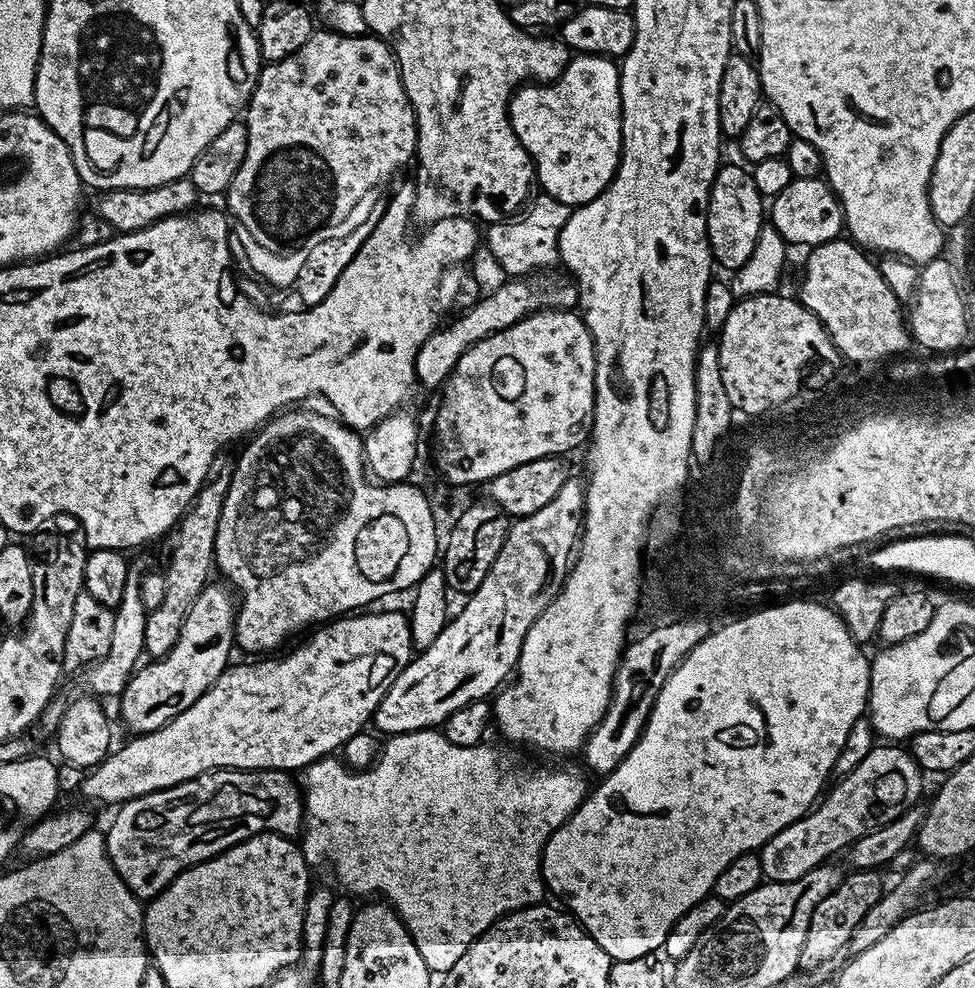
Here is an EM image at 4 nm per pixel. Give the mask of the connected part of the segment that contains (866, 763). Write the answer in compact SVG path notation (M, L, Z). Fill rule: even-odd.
M888 742L873 746L870 754L866 754L866 758L862 758L862 762L858 762L858 766L854 766L854 770L850 770L850 774L846 774L839 782L836 782L840 784L834 785L835 783L833 783L827 789L826 795L815 807L805 812L790 826L778 830L778 834L774 834L767 840L764 847L758 852L765 881L774 884L794 882L798 878L802 878L802 874L810 874L810 870L819 868L821 864L832 858L828 856L834 855L835 852L841 851L840 853L843 853L858 838L870 834L876 828L894 822L902 813L913 807L919 801L916 799L919 798L920 791L924 788L926 776L922 769L916 765L916 759L913 758L911 751L904 749L903 752L900 748L903 747L893 746Z

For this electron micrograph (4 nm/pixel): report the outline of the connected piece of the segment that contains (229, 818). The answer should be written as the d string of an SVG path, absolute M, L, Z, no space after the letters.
M216 769L203 772L178 786L127 800L115 811L117 813L109 828L105 829L108 857L123 884L137 899L148 902L186 869L212 860L250 837L266 832L297 837L303 825L303 793L291 776L283 769Z

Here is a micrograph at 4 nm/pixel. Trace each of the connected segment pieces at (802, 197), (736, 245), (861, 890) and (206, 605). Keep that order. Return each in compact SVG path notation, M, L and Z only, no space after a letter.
M793 178L790 186L782 190L782 194L771 197L770 222L790 246L825 244L837 239L845 231L844 208L840 205L840 197L832 191L827 180L823 178L818 180Z
M721 163L708 199L708 246L712 249L713 261L729 270L741 268L746 258L754 254L758 234L766 223L765 197L761 196L758 186L754 186L751 171L740 164Z
M862 868L852 870L841 879L840 885L833 892L826 894L818 906L814 906L814 914L810 918L810 930L806 934L806 942L802 946L800 955L800 968L804 970L817 970L823 964L828 964L841 951L847 949L850 938L856 927L866 918L866 914L886 891L886 883L880 877L881 873L875 868Z
M216 582L209 583L195 599L170 654L145 663L128 680L118 697L120 716L129 733L143 734L166 726L182 710L194 706L201 694L229 667L235 643L235 609L231 596Z

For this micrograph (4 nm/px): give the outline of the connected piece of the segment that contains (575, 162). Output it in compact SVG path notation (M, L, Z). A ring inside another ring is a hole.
M576 54L571 57L566 66L566 70L560 77L551 82L529 82L516 89L511 100L508 101L508 116L512 119L512 129L514 134L526 146L530 154L532 164L536 167L535 179L538 181L545 193L548 193L558 202L566 203L569 206L579 206L588 204L616 177L616 168L620 164L620 68L615 59L607 56L590 56L587 54Z

